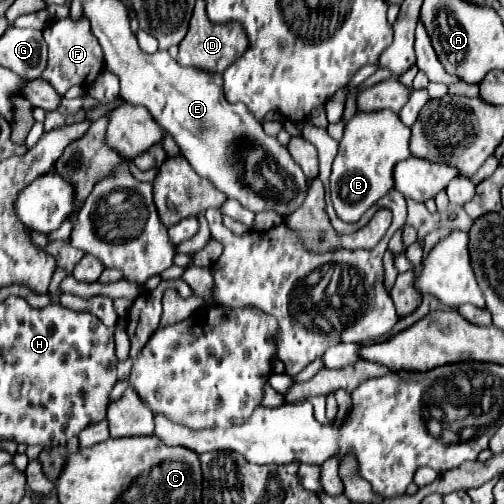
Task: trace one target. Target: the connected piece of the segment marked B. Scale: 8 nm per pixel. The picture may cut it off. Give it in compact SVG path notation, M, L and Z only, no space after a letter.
M394 111L358 113L344 129L338 155L330 175L330 199L336 215L346 223L356 223L384 193L394 187L396 163L410 157L410 129Z

